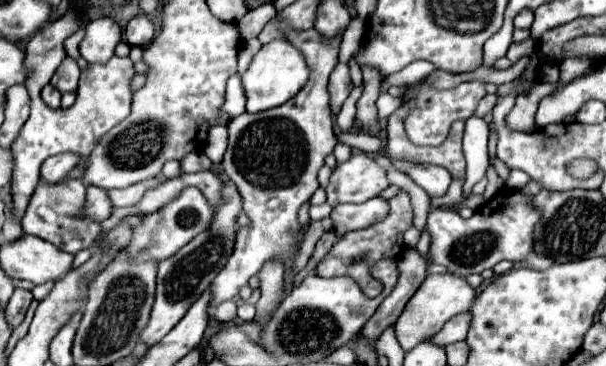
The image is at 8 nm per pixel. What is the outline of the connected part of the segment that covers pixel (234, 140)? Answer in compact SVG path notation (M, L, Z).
M313 28L303 32L291 30L287 38L291 38L295 46L303 46L303 56L311 68L311 76L299 94L291 98L291 102L259 114L243 112L229 124L229 146L221 164L231 182L235 182L243 200L243 210L251 224L237 230L233 254L211 284L211 310L215 310L219 302L235 298L239 290L247 286L247 280L259 274L269 260L287 264L295 256L301 242L299 208L319 188L317 172L337 146L327 82L337 64L341 38L327 40Z

